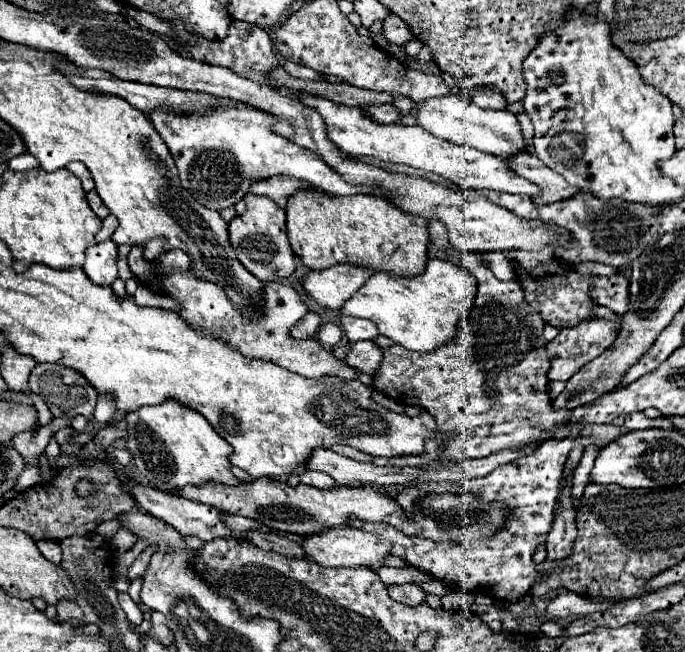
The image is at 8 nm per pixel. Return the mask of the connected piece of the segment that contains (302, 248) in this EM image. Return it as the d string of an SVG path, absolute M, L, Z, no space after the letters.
M300 190L288 200L286 206L286 234L294 254L310 270L324 270L334 264L354 264L372 272L392 272L396 276L412 278L424 272L428 260L428 222L424 218L398 210L390 200L380 196L324 196L322 192L314 194L312 190Z

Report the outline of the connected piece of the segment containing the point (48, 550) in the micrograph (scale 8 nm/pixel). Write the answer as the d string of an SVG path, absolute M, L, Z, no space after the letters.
M42 540L42 542L36 542L38 550L44 554L44 558L48 558L50 562L54 564L60 564L62 560L62 550L60 550L60 544L58 542L50 542L50 540Z

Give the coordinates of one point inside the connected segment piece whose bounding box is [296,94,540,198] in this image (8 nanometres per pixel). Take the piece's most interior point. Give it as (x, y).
(348, 128)

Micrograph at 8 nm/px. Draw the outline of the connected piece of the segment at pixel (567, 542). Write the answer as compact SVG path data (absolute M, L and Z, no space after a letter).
M570 486L562 488L560 494L560 510L556 512L556 518L552 522L552 530L546 540L546 552L548 560L566 560L572 554L572 546L576 540L576 510L572 508L572 496L570 496Z

